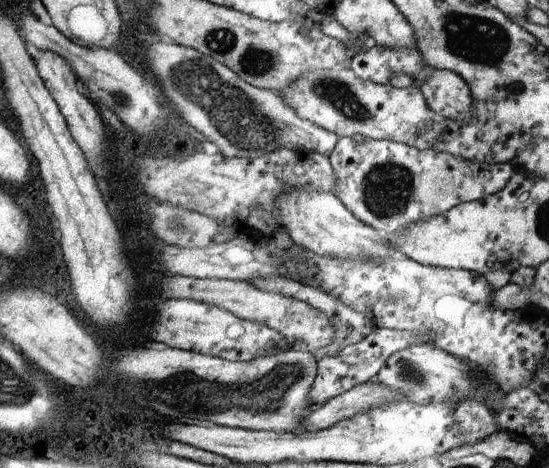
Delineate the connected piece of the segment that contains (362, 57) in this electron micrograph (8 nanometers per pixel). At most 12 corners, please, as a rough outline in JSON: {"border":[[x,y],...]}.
{"border":[[370,43],[349,60],[364,81],[388,84],[400,72],[416,75],[423,58],[416,48]]}

